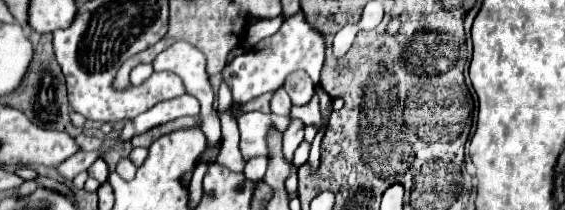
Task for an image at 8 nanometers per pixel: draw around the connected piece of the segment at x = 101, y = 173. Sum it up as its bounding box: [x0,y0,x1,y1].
[89,159,109,183]

